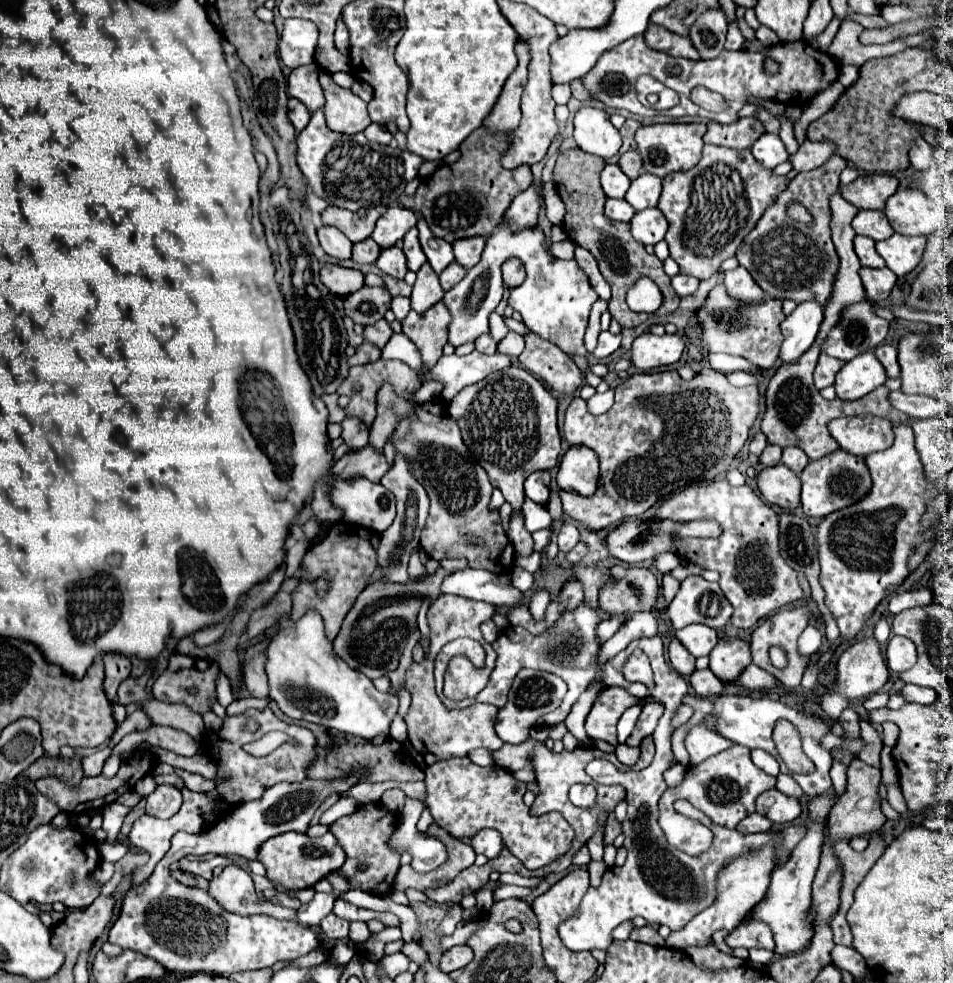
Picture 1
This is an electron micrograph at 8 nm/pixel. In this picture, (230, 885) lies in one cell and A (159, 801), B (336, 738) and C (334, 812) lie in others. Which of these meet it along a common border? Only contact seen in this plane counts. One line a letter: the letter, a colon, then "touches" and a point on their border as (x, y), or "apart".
A: apart
B: apart
C: apart

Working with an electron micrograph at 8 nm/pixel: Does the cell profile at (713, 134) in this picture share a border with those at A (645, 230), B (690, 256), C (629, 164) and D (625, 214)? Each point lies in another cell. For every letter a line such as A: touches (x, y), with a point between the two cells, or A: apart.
A: apart
B: touches (727, 147)
C: apart
D: apart

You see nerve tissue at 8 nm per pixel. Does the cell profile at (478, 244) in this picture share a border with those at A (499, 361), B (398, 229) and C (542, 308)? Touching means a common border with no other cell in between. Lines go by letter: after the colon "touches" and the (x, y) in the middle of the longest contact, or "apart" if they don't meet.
A: apart
B: apart
C: touches (481, 255)

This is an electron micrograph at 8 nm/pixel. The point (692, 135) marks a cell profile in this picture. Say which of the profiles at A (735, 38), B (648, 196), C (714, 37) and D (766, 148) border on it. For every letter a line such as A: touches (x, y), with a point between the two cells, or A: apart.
A: apart
B: touches (653, 174)
C: apart
D: apart

